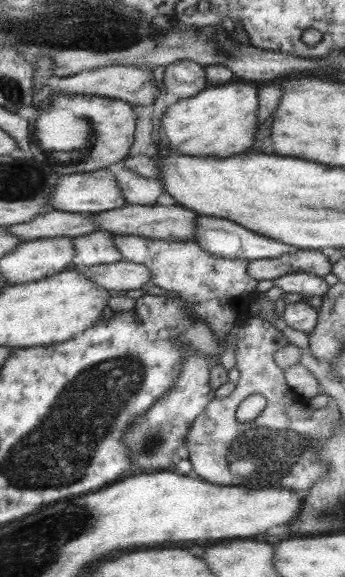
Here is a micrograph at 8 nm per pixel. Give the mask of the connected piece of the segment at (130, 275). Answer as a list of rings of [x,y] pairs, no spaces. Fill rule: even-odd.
[[[122,260],[113,264],[102,264],[83,269],[93,283],[108,290],[141,290],[144,285],[153,282],[153,272],[146,265]]]

